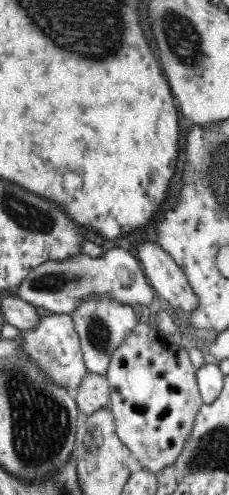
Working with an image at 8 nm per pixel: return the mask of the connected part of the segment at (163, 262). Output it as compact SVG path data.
M142 240L136 246L136 256L152 289L164 300L168 300L171 307L180 307L185 313L197 307L197 296L190 287L184 271L169 252L158 243Z

